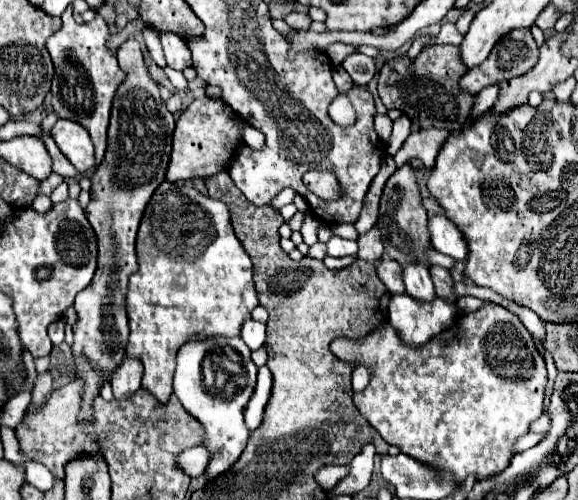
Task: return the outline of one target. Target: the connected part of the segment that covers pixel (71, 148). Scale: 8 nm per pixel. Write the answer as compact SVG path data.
M59 119L51 127L49 135L57 143L61 153L75 165L79 173L87 173L93 169L95 151L93 151L93 143L85 127L69 119Z

